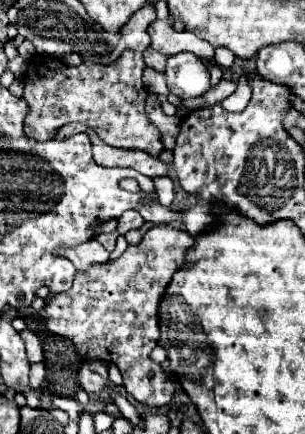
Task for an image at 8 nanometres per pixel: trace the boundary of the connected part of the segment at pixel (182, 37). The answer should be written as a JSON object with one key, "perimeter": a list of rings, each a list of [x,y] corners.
{"perimeter":[[[156,20],[152,24],[150,36],[152,36],[152,48],[158,50],[160,54],[172,56],[178,52],[192,52],[200,60],[206,60],[206,62],[214,58],[214,48],[208,42],[200,40],[196,34],[188,30],[176,32],[170,20]]]}

